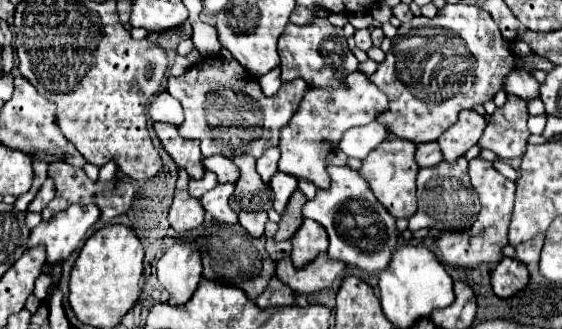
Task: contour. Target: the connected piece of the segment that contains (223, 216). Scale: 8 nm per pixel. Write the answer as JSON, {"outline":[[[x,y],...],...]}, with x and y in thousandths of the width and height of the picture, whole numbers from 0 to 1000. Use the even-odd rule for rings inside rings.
{"outline":[[[386,559],[358,602],[358,626],[390,675],[422,681],[422,650],[407,626],[407,602],[418,578],[418,559]]]}

